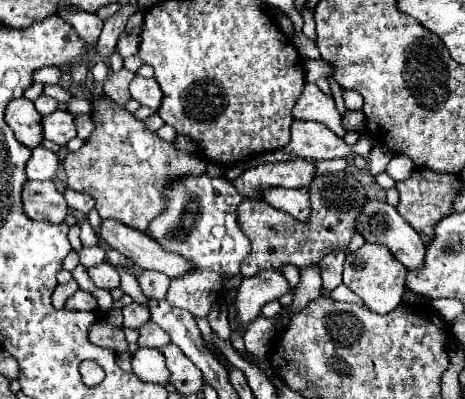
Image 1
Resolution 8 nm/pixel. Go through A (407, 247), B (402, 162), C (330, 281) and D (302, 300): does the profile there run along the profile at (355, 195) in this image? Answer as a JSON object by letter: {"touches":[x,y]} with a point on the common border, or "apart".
{"A":{"touches":[357,215]},"B":"apart","C":{"touches":[332,251]},"D":{"touches":[309,265]}}

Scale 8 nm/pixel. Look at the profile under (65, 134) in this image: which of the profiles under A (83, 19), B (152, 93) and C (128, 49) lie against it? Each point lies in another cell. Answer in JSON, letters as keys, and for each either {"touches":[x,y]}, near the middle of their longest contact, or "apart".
{"A":"apart","B":"apart","C":"apart"}

